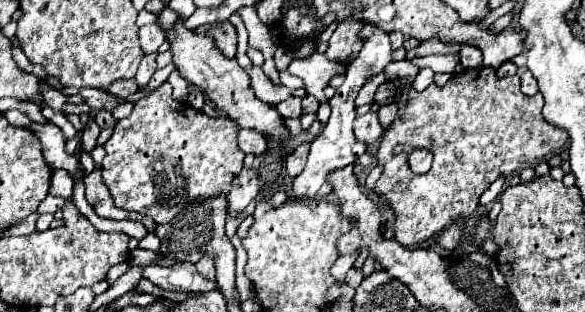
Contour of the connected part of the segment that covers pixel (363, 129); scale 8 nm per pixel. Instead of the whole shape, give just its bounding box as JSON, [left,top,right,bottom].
[354,110,382,146]

